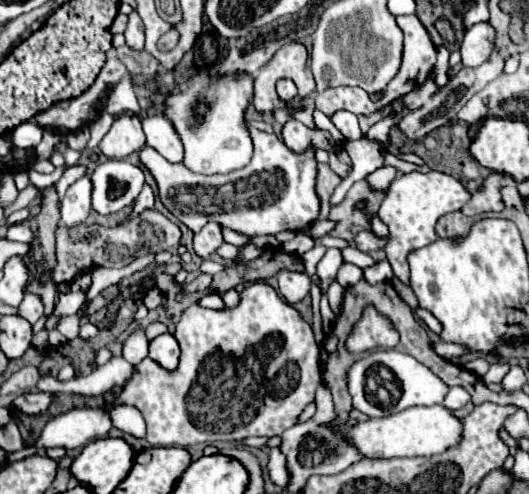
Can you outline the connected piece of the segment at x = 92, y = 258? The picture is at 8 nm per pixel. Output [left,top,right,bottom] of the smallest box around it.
[53,210,181,284]

